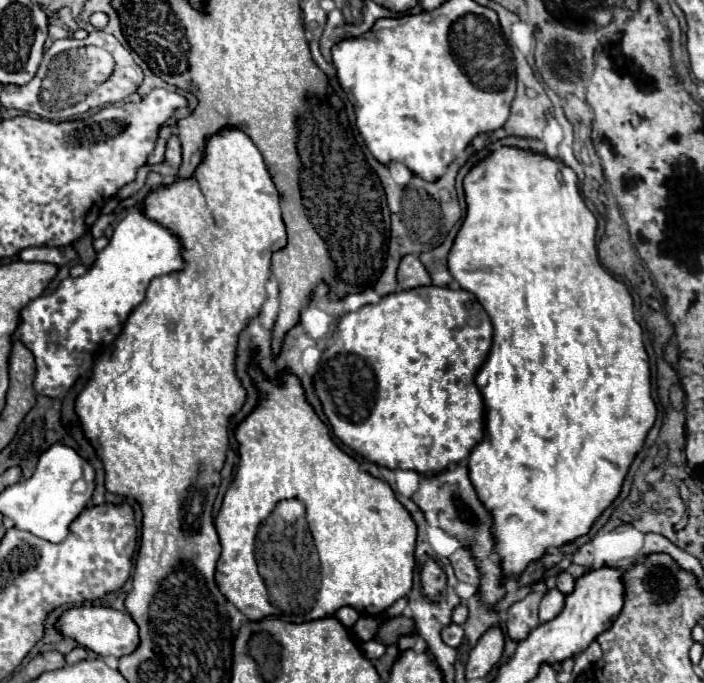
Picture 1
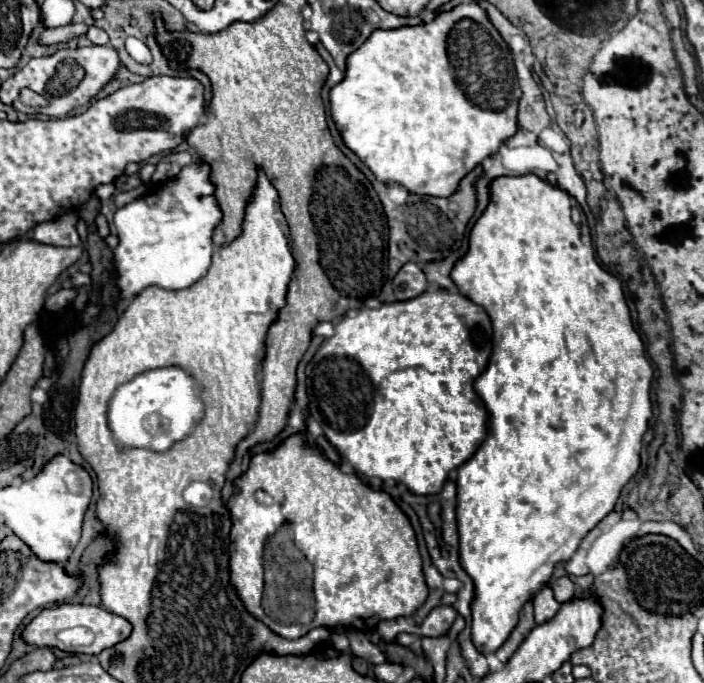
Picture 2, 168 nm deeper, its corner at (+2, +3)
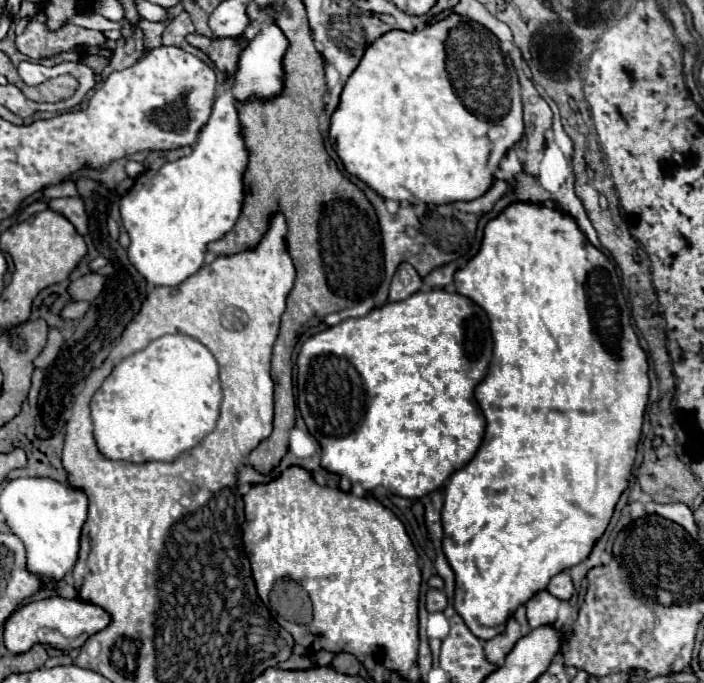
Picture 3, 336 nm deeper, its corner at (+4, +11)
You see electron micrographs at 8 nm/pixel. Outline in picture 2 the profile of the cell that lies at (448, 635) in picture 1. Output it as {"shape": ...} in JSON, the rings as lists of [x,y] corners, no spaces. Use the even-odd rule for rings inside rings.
{"shape":[[[438,605],[430,611],[426,621],[420,625],[420,633],[428,635],[428,637],[442,637],[450,631],[456,617],[458,617],[458,613],[454,613],[454,607]]]}

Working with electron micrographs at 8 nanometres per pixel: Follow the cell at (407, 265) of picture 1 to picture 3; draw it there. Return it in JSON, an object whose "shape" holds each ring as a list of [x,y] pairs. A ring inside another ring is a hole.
{"shape":[[[402,263],[392,279],[392,285],[390,285],[390,295],[388,295],[388,301],[404,301],[408,299],[412,293],[420,291],[422,287],[422,279],[418,277],[416,269],[410,265],[410,263]]]}

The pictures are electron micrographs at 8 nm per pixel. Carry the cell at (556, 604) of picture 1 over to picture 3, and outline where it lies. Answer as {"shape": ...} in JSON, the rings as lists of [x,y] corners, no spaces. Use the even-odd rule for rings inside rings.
{"shape":[[[548,591],[536,593],[536,595],[526,603],[530,629],[542,627],[542,625],[554,625],[556,615],[558,615],[558,607],[560,607],[560,601],[558,601],[556,597],[552,597]]]}

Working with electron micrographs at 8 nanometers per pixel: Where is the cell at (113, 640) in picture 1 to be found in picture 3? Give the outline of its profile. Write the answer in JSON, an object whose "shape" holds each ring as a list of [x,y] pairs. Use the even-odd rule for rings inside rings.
{"shape":[[[48,597],[42,601],[32,601],[22,605],[18,611],[10,615],[4,625],[4,645],[10,653],[20,655],[30,651],[36,644],[48,644],[60,651],[79,648],[94,633],[106,629],[110,625],[110,615],[92,603],[80,599],[62,599],[62,597]]]}

